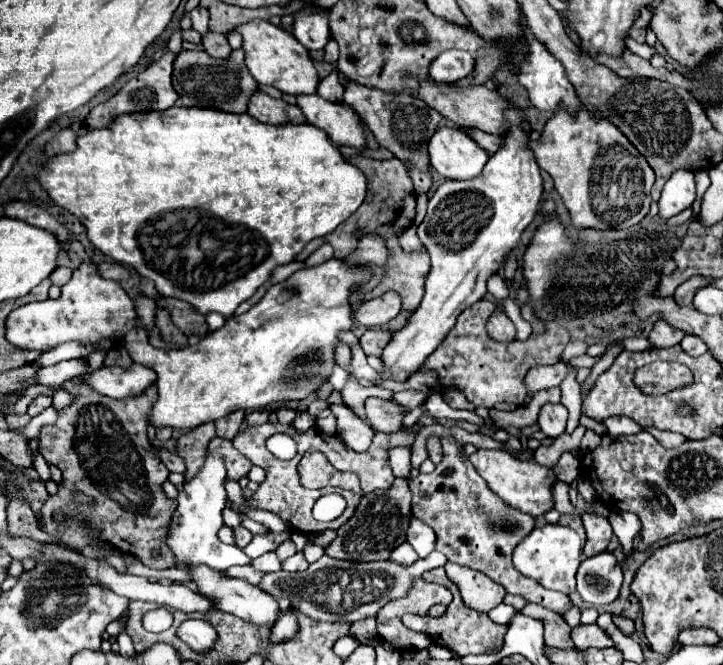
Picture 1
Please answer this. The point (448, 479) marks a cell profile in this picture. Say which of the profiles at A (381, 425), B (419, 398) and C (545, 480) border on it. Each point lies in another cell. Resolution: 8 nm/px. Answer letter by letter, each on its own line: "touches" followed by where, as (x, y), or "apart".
A: apart
B: apart
C: touches (499, 495)

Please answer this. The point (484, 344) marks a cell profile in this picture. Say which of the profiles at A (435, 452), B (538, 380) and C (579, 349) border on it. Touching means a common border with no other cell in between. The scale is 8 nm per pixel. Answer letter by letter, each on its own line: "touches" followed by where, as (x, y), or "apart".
A: apart
B: touches (535, 367)
C: touches (563, 351)

